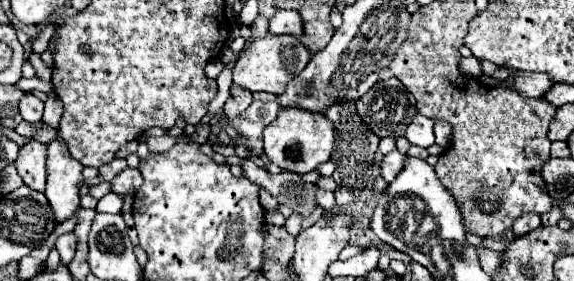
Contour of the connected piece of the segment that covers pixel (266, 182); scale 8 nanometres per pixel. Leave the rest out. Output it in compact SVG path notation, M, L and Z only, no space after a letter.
M244 159L240 165L244 169L244 177L246 179L250 179L252 183L264 187L272 197L278 199L278 203L290 207L290 211L294 215L306 219L316 209L316 205L318 205L316 203L318 185L306 183L306 181L302 181L300 175L288 173L288 171L272 175L266 169L254 165L248 159Z

